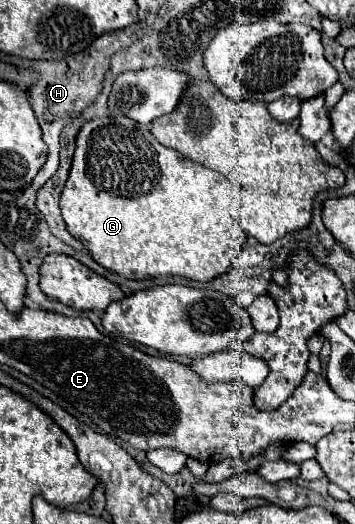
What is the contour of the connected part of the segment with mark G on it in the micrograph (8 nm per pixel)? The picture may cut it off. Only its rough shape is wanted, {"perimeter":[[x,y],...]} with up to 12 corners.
{"perimeter":[[127,116],[77,134],[61,214],[131,280],[221,276],[219,172]]}

